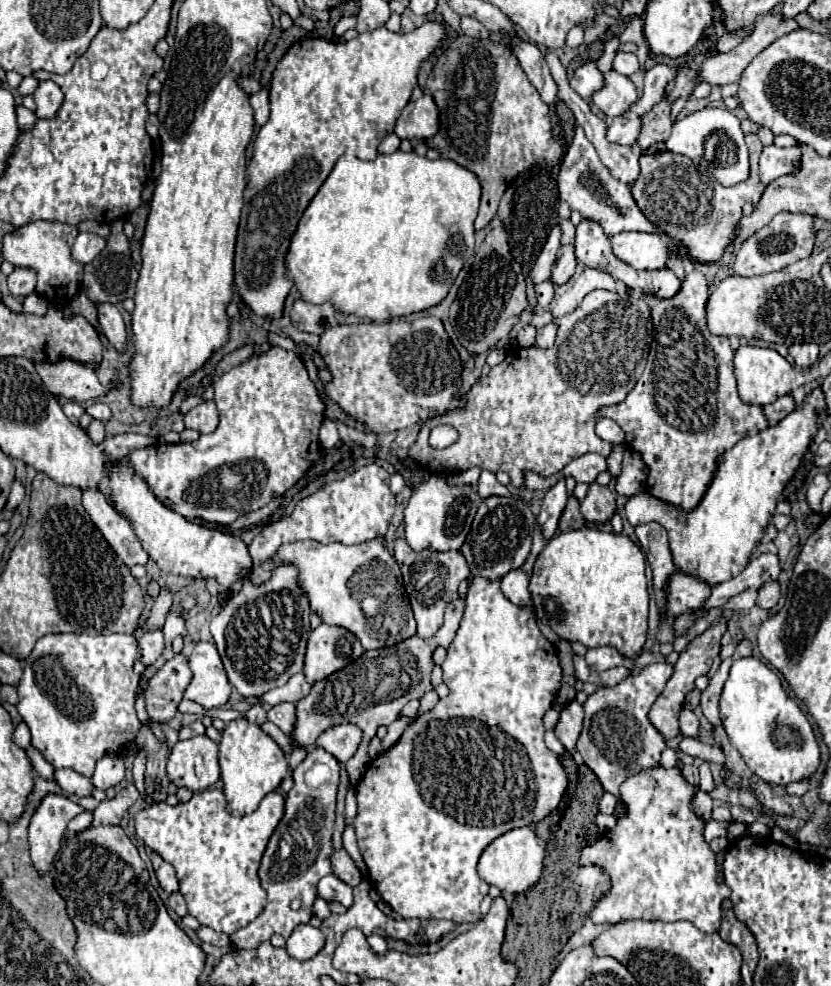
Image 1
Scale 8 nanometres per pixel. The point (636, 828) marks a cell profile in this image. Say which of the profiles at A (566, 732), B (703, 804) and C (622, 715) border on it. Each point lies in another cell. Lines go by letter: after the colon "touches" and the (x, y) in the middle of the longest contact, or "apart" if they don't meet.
A: apart
B: touches (694, 808)
C: touches (635, 773)

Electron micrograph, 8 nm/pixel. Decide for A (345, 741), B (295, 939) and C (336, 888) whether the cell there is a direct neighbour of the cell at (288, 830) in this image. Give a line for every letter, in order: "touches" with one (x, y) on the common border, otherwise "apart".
A: touches (328, 752)
B: touches (295, 927)
C: touches (320, 879)

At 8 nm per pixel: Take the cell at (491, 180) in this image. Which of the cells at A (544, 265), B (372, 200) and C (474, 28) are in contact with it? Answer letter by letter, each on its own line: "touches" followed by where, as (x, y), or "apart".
A: apart
B: touches (476, 177)
C: touches (476, 38)

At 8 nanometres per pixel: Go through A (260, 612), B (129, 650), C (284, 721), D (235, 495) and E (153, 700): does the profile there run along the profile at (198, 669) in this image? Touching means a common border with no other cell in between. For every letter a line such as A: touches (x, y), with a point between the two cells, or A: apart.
A: touches (222, 665)
B: apart
C: apart
D: apart
E: touches (191, 679)

